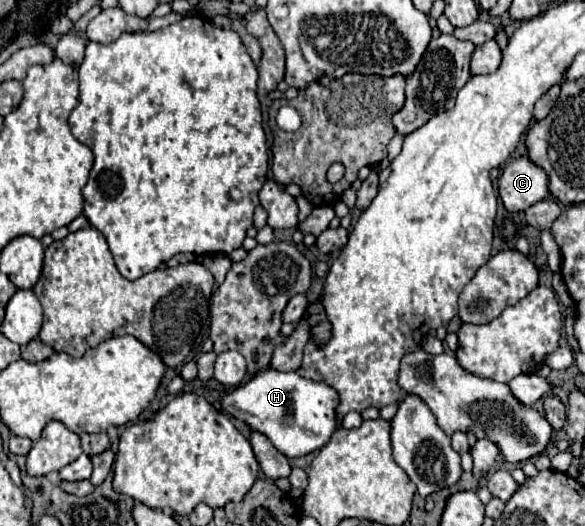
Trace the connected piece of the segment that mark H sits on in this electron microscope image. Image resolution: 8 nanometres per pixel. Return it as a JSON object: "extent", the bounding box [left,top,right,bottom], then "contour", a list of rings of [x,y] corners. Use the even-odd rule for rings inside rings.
{"extent":[219,368,339,458],"contour":[[[265,368],[265,370],[257,372],[255,376],[251,376],[245,384],[239,384],[239,386],[223,392],[219,396],[219,404],[221,404],[221,410],[227,412],[229,416],[245,422],[255,432],[265,434],[269,438],[269,442],[289,458],[305,456],[309,452],[323,448],[327,444],[329,436],[337,430],[337,422],[339,422],[335,416],[335,408],[339,404],[339,396],[335,396],[335,388],[331,388],[327,384],[315,384],[313,380],[303,380],[293,370],[281,372],[275,368]]]}

